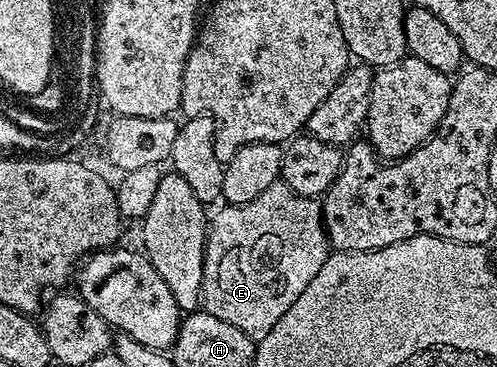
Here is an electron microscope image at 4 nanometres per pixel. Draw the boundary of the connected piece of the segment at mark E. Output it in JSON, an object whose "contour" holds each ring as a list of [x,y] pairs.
{"contour":[[[277,180],[267,190],[261,191],[253,203],[224,204],[222,208],[209,221],[201,309],[225,323],[233,323],[233,327],[245,331],[245,335],[257,343],[273,331],[273,323],[293,307],[293,299],[309,287],[313,275],[317,275],[321,263],[325,263],[329,242],[323,229],[323,207],[316,198],[298,197],[282,180]]]}

